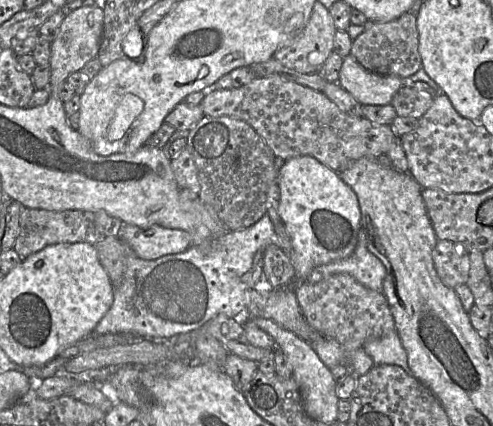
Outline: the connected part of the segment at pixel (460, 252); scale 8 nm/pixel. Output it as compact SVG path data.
M439 240L433 251L433 261L441 281L455 289L467 284L470 271L469 250L462 244Z

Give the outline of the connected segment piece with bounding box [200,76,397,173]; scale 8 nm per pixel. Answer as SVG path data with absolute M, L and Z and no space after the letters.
M281 76L256 77L249 84L239 88L208 91L200 105L204 116L229 116L248 123L264 139L276 157L288 160L310 155L336 173L346 170L354 161L362 157L377 158L386 154L397 137L391 126L375 124L363 116L349 115L340 110L322 91Z

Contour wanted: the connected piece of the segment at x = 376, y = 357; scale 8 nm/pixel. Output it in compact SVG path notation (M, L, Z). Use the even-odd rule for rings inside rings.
M397 330L384 337L367 341L363 348L372 358L374 365L396 365L411 374L408 354Z

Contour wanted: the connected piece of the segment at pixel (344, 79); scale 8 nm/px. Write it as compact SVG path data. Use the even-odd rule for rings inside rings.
M352 54L343 58L339 85L362 105L386 105L403 86L403 80L393 75L379 75L362 67Z

